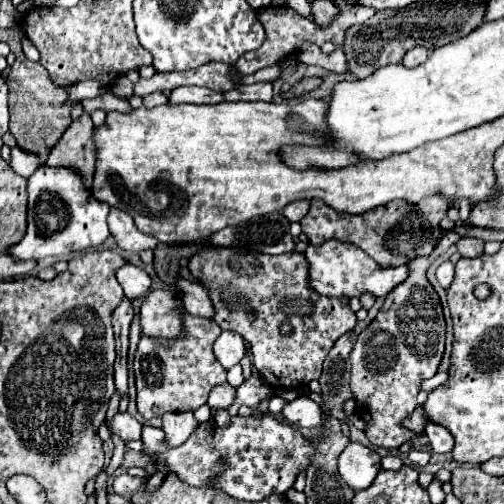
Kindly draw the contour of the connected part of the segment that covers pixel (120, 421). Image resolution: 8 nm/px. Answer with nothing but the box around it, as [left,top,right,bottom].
[112,412,142,442]

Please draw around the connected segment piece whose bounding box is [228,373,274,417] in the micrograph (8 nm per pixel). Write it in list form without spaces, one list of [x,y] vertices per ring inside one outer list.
[[[254,373],[237,388],[236,400],[234,400],[234,404],[228,408],[228,414],[230,416],[236,416],[236,414],[238,414],[238,408],[240,408],[242,404],[246,404],[248,408],[252,408],[252,416],[260,416],[262,413],[257,410],[258,404],[260,404],[262,400],[266,400],[272,392],[274,392],[272,386],[270,386],[259,373]]]

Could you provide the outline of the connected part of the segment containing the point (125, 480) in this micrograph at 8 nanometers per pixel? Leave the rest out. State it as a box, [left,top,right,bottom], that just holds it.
[112,472,146,496]

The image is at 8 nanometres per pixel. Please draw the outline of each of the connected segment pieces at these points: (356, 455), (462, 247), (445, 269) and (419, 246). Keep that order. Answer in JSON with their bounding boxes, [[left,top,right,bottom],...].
[[338,442,380,488],[456,238,484,258],[436,262,454,288],[300,196,448,266]]

